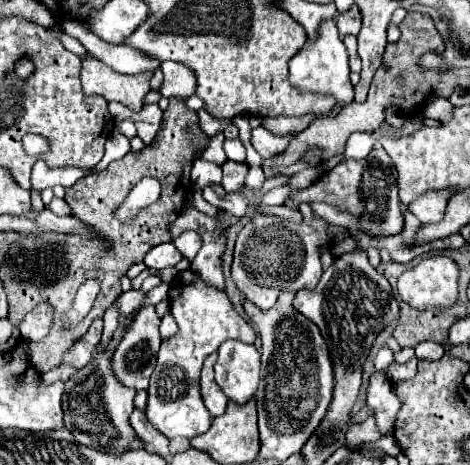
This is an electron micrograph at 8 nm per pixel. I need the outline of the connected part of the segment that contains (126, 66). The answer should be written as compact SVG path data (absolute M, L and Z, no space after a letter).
M65 20L61 26L69 36L77 38L91 52L91 56L99 58L101 62L105 62L119 74L153 72L161 66L161 62L151 60L149 56L143 56L139 50L135 50L131 46L125 46L125 44L115 46L115 44L103 42L93 32L89 32L87 26L83 26L79 20Z

